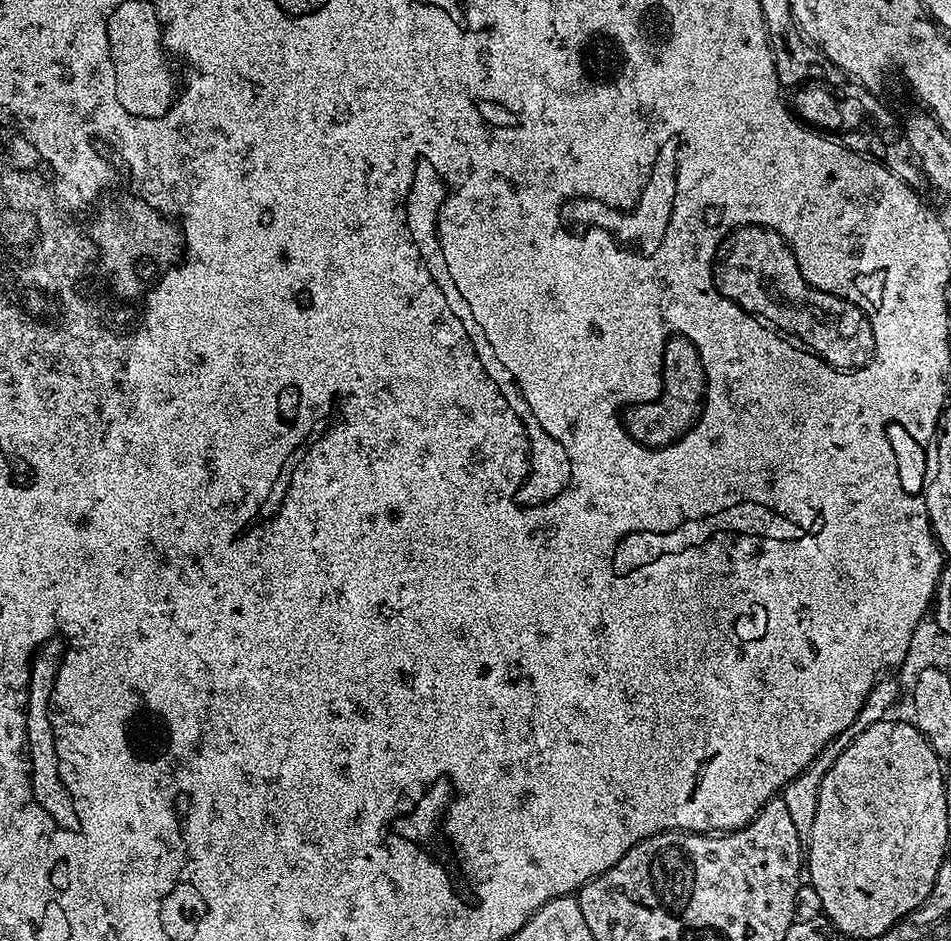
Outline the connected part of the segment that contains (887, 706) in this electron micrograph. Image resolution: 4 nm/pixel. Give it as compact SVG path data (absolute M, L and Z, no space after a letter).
M881 678L877 680L866 698L862 710L858 710L858 718L854 718L854 722L850 726L846 726L846 730L842 730L842 734L835 736L821 750L820 755L812 759L810 766L806 766L806 770L802 770L800 774L795 776L784 787L782 799L786 802L786 811L790 814L791 821L794 822L794 830L798 830L798 834L802 838L806 838L814 826L814 814L818 814L818 790L822 786L822 778L826 774L826 770L830 770L830 766L834 766L838 754L842 750L846 750L846 746L850 746L850 742L854 742L854 738L858 738L858 734L862 734L862 730L866 730L880 720L885 719L891 713L888 711L895 706L896 699L900 696L900 688L894 681L888 679L892 678Z

